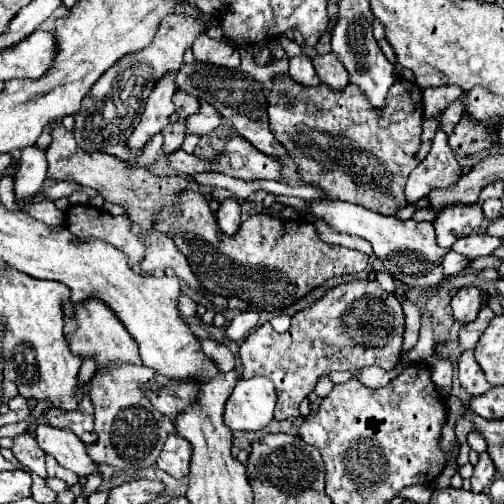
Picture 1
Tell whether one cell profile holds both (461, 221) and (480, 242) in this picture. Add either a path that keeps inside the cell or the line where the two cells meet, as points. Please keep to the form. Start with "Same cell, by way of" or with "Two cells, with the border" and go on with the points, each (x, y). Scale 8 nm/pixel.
Two cells, with the border (452, 249), (453, 245), (457, 242), (457, 239), (459, 239), (459, 237), (466, 237), (472, 235), (473, 233), (480, 232), (483, 230)

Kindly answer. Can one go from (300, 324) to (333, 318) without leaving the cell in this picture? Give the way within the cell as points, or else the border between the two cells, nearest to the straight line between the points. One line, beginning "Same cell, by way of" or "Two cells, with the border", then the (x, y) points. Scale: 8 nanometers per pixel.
Same cell, by way of (320, 336)

